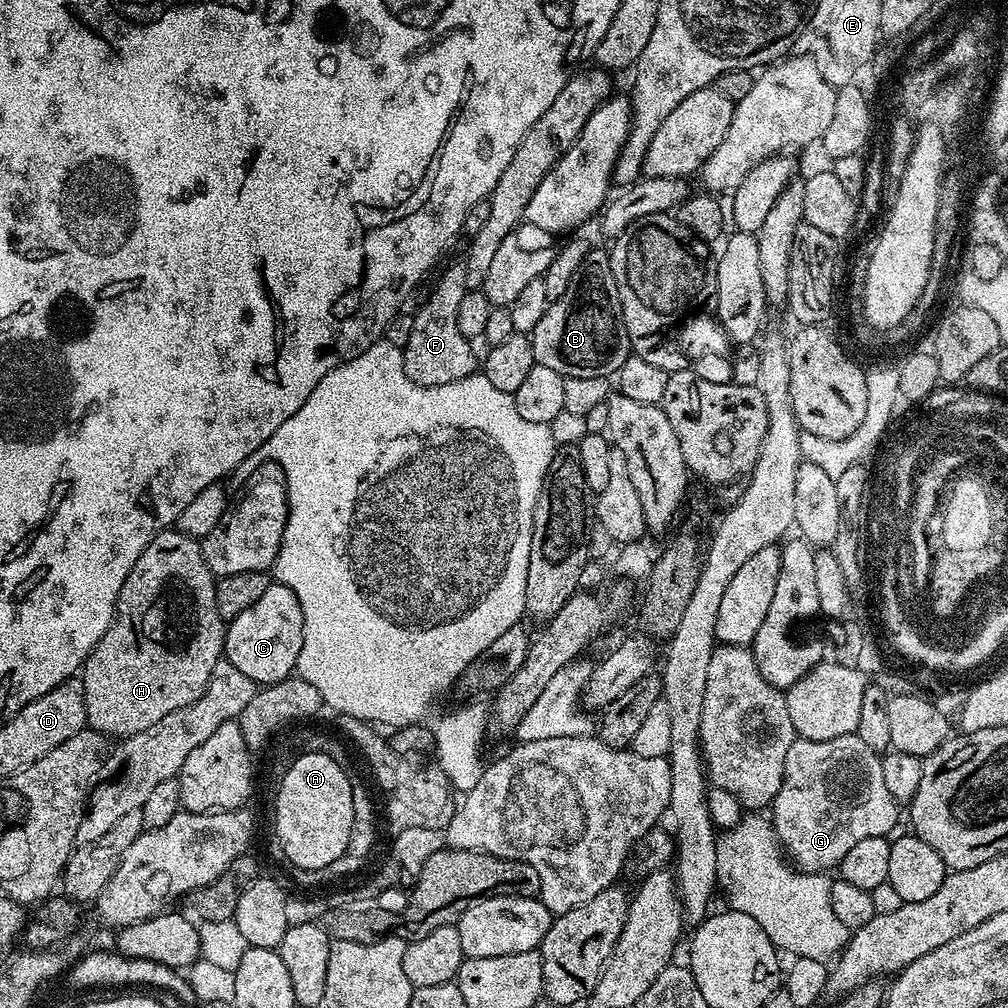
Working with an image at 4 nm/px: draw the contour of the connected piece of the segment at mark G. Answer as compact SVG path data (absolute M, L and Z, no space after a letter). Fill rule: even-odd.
M855 734L843 736L842 738L830 738L826 742L814 742L813 740L796 739L790 746L789 752L786 753L786 766L784 767L784 781L778 790L778 794L772 799L770 805L770 819L776 828L776 834L780 839L780 847L786 853L787 859L791 861L797 869L803 872L827 873L832 868L835 869L846 858L848 853L857 842L862 842L862 838L878 838L879 836L888 836L891 828L896 824L896 811L898 805L896 799L890 794L890 789L886 787L886 781L882 774L882 756L881 753L870 750L862 738Z

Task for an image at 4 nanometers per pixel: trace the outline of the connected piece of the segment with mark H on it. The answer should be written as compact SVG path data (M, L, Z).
M179 530L160 532L154 538L154 542L150 542L150 546L146 546L146 550L142 550L142 554L138 558L138 562L134 562L130 574L126 574L126 582L122 582L122 586L119 588L120 597L116 599L116 614L112 618L112 624L106 630L106 634L102 634L102 638L94 646L92 653L84 659L82 679L86 694L87 727L92 728L95 732L101 732L103 736L109 738L117 738L116 736L127 738L134 734L142 734L142 730L150 730L150 726L154 726L154 722L162 722L162 718L166 718L166 714L170 714L174 710L182 710L182 706L190 706L194 702L198 702L198 698L202 698L202 694L210 682L210 674L214 670L214 666L224 655L226 622L218 614L216 581L217 577L212 575L203 560L201 541L197 537L188 536Z

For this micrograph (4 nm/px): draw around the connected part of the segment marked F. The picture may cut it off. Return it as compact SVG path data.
M463 262L452 264L440 276L424 305L412 316L410 342L403 348L404 373L415 384L429 388L439 384L458 382L473 375L478 368L478 352L472 349L473 341L458 330L458 305L466 291L466 266Z

